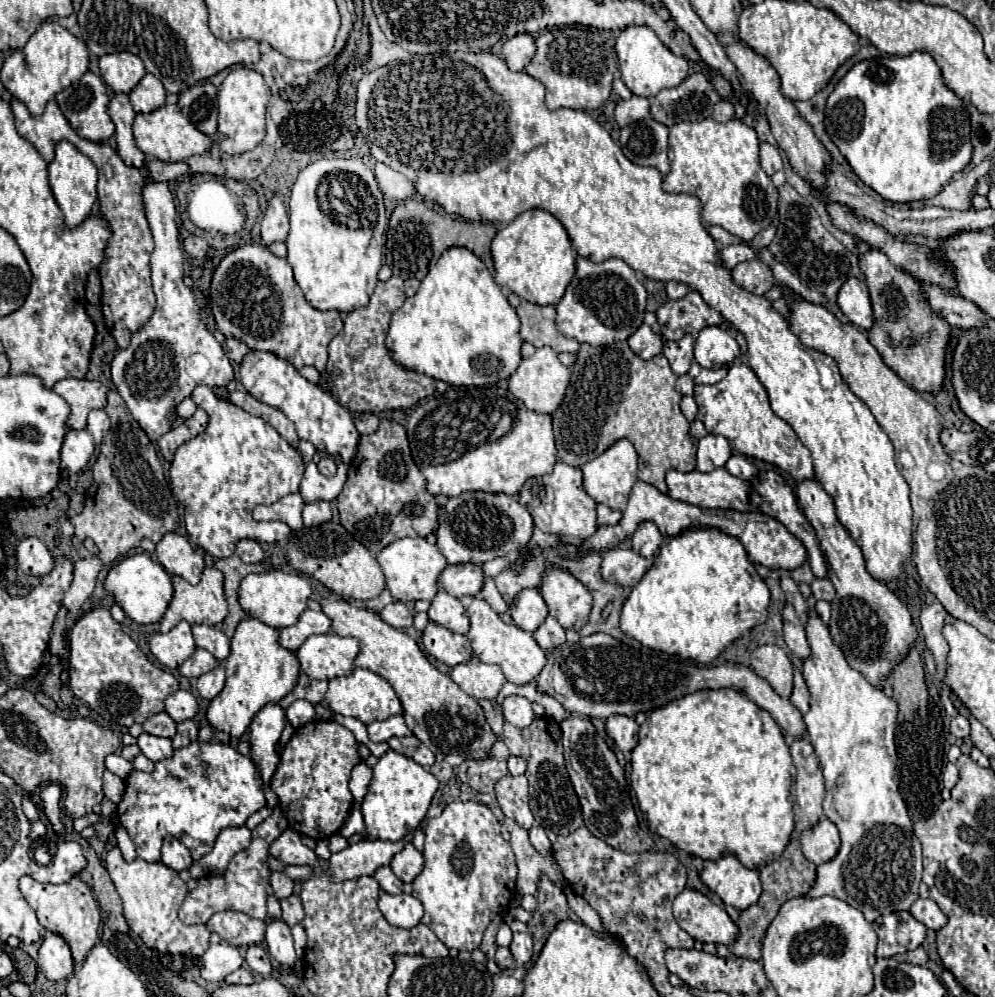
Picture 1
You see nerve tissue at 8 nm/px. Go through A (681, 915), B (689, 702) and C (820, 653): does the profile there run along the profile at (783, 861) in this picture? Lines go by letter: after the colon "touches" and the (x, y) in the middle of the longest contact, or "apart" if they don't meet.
A: touches (738, 934)
B: touches (779, 855)
C: touches (814, 882)

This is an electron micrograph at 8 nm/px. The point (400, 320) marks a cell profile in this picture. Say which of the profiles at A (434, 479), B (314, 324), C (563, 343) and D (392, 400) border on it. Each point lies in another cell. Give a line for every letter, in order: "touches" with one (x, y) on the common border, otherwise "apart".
A: touches (473, 386)
B: apart
C: touches (520, 325)
D: touches (389, 349)

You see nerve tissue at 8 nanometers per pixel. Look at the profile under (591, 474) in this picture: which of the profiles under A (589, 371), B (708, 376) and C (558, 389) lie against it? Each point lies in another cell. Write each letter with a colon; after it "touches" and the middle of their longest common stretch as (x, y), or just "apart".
A: touches (611, 445)
B: apart
C: apart

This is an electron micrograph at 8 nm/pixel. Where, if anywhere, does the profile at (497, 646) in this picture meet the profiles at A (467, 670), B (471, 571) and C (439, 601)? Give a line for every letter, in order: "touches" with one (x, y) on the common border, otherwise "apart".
A: touches (492, 663)
B: touches (468, 595)
C: touches (466, 615)

